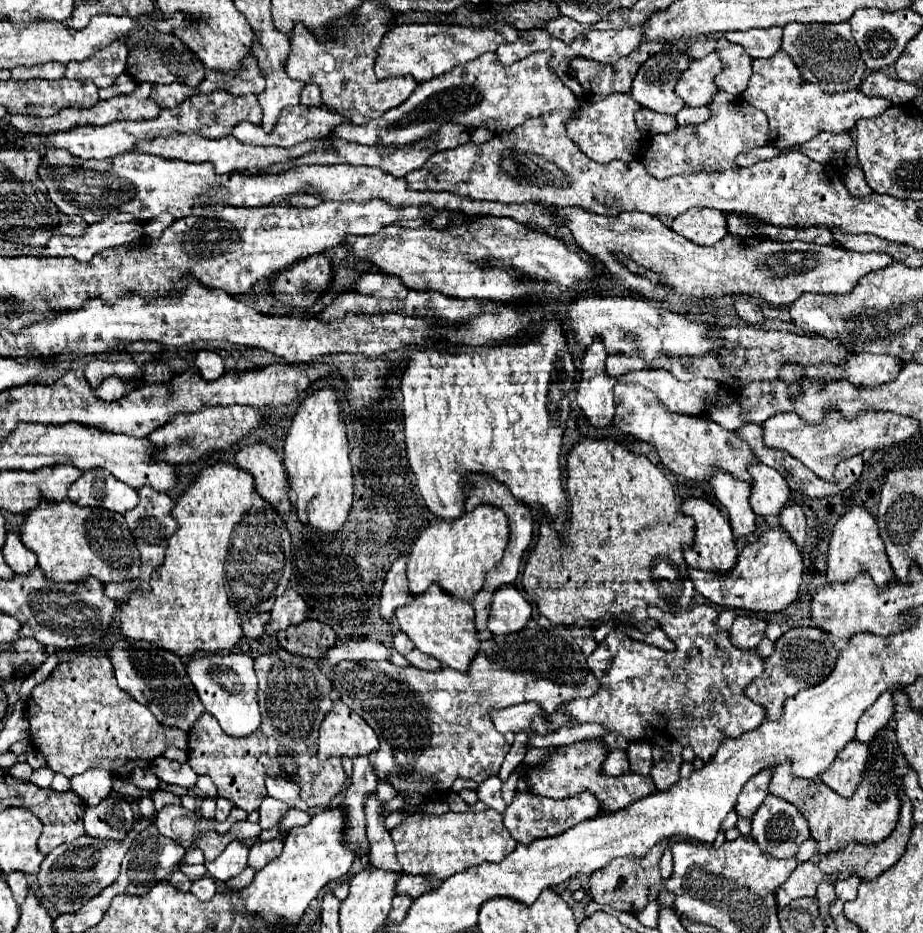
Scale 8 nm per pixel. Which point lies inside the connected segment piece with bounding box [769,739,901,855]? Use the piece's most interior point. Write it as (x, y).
(870, 815)

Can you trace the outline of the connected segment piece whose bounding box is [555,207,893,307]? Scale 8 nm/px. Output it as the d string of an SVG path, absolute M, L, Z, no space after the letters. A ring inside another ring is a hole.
M565 207L555 209L555 217L561 219L563 225L573 233L575 243L583 251L601 259L601 263L613 277L617 277L625 287L655 301L667 299L671 293L697 299L719 299L725 295L743 293L775 307L789 307L803 293L847 295L863 275L885 269L893 263L889 255L881 253L855 253L841 247L813 245L803 241L781 243L769 239L741 239L735 235L725 235L719 243L711 247L701 247L671 231L657 217L645 213L625 211L611 217L593 211L581 211L581 207ZM615 251L633 259L637 265L653 271L667 285L655 285L645 277L629 273L619 261L615 261Z

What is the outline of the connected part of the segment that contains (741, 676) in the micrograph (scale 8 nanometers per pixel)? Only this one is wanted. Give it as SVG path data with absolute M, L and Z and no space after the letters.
M695 605L691 611L679 611L677 615L663 613L657 607L649 607L649 615L653 619L661 619L661 629L677 645L677 651L667 653L653 645L633 641L631 637L627 637L627 631L631 631L633 627L627 625L627 621L617 621L617 629L597 645L587 661L589 669L593 669L593 675L601 681L599 691L589 699L575 699L563 705L561 711L571 713L581 723L605 725L609 727L609 731L621 733L627 739L639 739L649 725L657 731L663 731L663 735L673 737L683 747L693 747L695 755L701 761L709 761L717 751L721 739L743 735L745 731L751 731L763 723L765 709L753 703L743 693L743 689L763 673L763 657L759 657L755 649L735 649L729 641L729 633L715 625L719 613L709 605Z

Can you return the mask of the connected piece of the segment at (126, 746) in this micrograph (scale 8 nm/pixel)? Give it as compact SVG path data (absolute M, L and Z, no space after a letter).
M77 655L67 663L59 663L51 675L33 689L27 703L27 715L31 723L33 747L43 753L49 769L63 773L69 779L91 767L103 767L115 777L129 777L135 767L149 767L151 761L161 757L169 747L187 749L187 733L163 727L149 707L137 703L117 687L109 657Z

